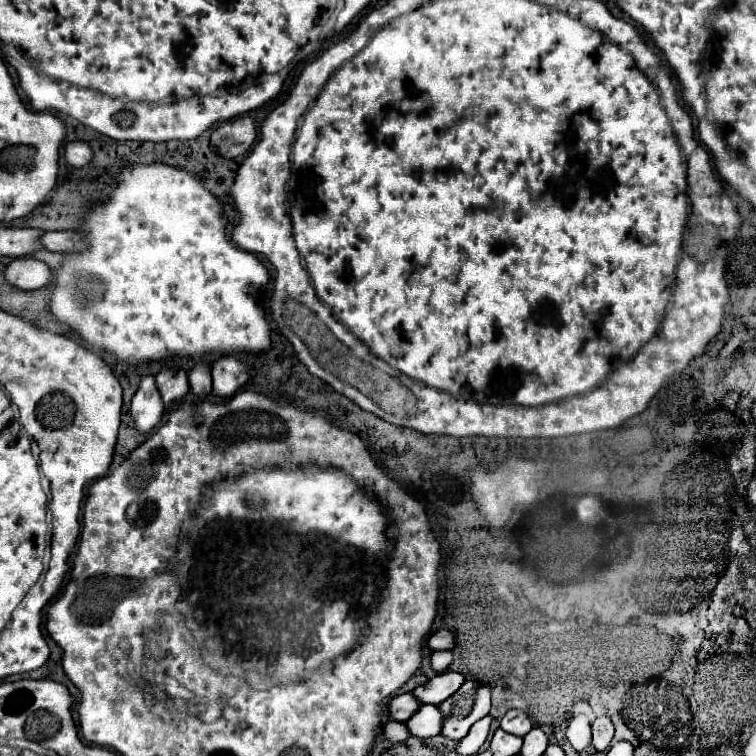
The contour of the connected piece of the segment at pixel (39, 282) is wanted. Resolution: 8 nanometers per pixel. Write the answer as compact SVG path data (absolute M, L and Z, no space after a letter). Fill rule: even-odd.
M22 257L4 269L4 277L18 289L40 289L50 283L50 269L34 257Z

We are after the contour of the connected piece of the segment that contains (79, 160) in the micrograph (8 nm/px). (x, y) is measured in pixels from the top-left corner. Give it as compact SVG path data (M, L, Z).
M72 141L64 147L64 157L74 167L84 167L92 159L92 149L84 141Z

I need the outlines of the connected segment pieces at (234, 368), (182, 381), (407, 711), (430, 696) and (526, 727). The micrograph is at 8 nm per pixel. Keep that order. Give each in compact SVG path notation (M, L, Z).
M220 357L212 365L212 393L230 399L248 381L246 367L234 357Z
M164 369L156 375L156 387L162 395L164 401L164 409L168 411L172 405L176 405L180 399L184 399L184 395L190 391L188 387L188 377L186 371L172 371L172 369Z
M406 693L406 695L398 695L398 697L390 699L388 713L390 713L390 717L394 721L402 721L404 723L404 721L408 721L416 713L418 707L420 707L420 703L410 693Z
M444 671L444 673L434 675L426 685L416 687L412 695L424 705L440 705L452 693L456 693L462 683L464 683L464 675L456 671Z
M510 709L510 711L502 717L500 727L502 727L506 733L524 737L524 735L532 729L532 721L528 719L528 715L526 715L524 711L520 711L520 709Z

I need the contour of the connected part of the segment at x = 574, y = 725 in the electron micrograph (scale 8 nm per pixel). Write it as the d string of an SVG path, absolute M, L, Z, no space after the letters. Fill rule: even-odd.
M586 715L572 717L570 723L568 723L568 729L566 729L566 737L568 737L568 741L572 743L572 747L576 751L584 751L590 745L590 741L592 741L588 717Z

